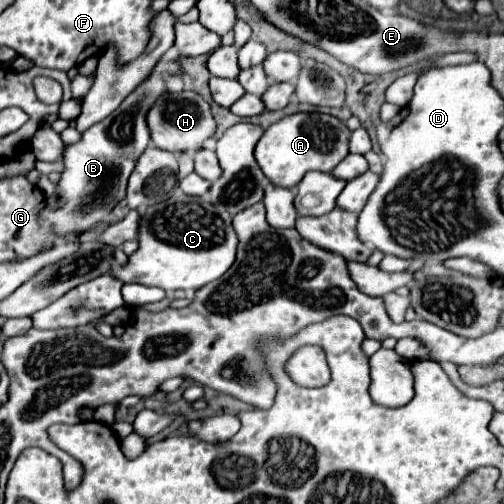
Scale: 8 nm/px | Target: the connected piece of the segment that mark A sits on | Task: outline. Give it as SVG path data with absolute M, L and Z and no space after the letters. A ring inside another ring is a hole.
M296 112L272 124L262 134L262 138L256 144L254 156L260 170L266 174L266 178L272 184L282 188L292 188L310 170L332 172L332 168L348 154L348 138L350 138L350 130L338 118L320 112L312 112L312 114Z

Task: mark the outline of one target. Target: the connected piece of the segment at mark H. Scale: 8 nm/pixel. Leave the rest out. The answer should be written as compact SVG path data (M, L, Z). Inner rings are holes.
M170 92L164 98L160 98L148 112L148 126L152 130L152 144L176 156L182 152L194 154L200 148L204 148L206 140L216 136L216 120L212 116L210 104L196 92L180 92L180 94Z

